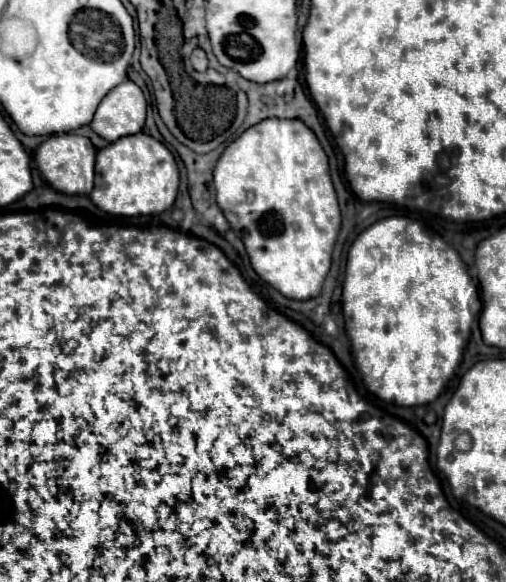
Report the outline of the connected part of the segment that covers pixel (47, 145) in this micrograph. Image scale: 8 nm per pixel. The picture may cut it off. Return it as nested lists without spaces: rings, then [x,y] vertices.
[[[61,133],[61,135],[51,135],[39,145],[39,149],[35,151],[35,163],[41,175],[55,191],[65,195],[89,195],[93,189],[95,153],[97,149],[87,137],[75,133]]]

